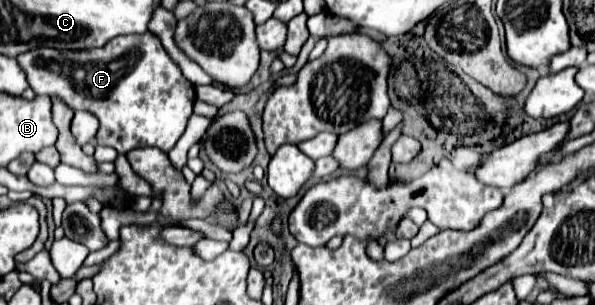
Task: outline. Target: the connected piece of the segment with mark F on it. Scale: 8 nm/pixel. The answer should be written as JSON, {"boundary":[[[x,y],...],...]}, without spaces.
{"boundary":[[[127,34],[117,36],[109,40],[101,48],[93,50],[79,50],[73,52],[73,62],[65,62],[65,56],[61,50],[53,48],[37,48],[21,54],[17,58],[21,70],[27,76],[29,86],[37,96],[57,96],[61,98],[71,110],[85,110],[97,116],[99,120],[99,132],[97,132],[97,144],[111,146],[119,154],[127,154],[133,148],[143,146],[155,146],[163,152],[169,152],[181,134],[187,128],[187,120],[193,114],[193,102],[195,102],[195,88],[191,82],[181,74],[181,68],[171,60],[171,56],[161,46],[159,38],[155,34]]]}

